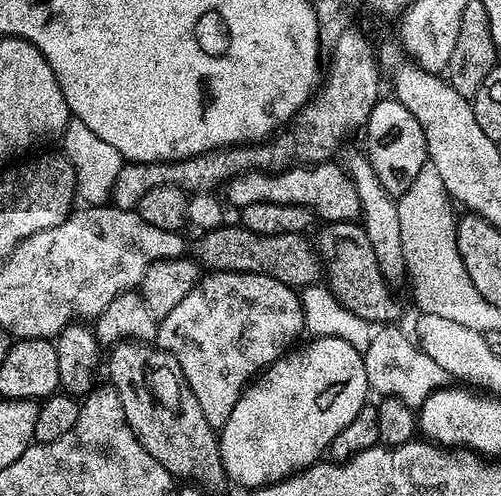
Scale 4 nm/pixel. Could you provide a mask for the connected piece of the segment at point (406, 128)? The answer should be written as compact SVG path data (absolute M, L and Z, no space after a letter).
M380 98L373 106L365 125L367 132L367 149L365 155L373 166L373 174L381 181L381 186L391 196L401 197L409 186L416 181L421 168L428 164L427 143L421 130L421 122L409 114L409 110L394 98Z

